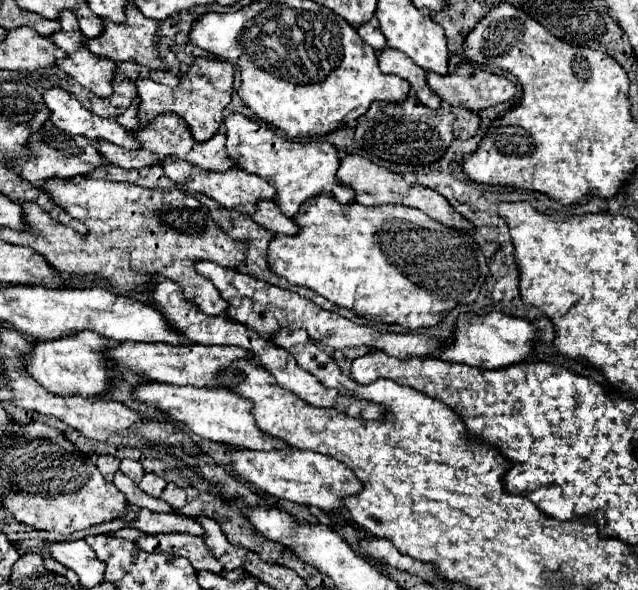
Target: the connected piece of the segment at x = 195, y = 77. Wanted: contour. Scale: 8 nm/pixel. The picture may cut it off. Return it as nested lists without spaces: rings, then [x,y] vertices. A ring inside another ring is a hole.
[[[199,58],[187,70],[187,76],[181,76],[181,84],[177,88],[167,88],[153,80],[137,80],[137,90],[141,100],[139,102],[141,126],[147,126],[159,114],[171,112],[181,116],[187,122],[189,132],[197,142],[209,140],[223,124],[223,110],[231,102],[231,94],[233,94],[233,74],[235,74],[235,68],[229,62]]]

